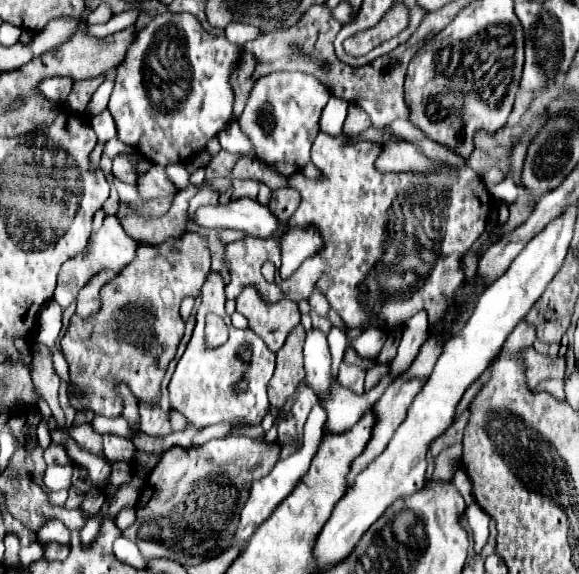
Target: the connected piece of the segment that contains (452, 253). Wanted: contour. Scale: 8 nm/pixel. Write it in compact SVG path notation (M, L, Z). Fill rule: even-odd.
M318 133L312 145L312 163L326 175L326 179L312 181L304 175L292 175L290 187L300 191L302 203L290 221L296 225L316 225L324 233L328 249L304 261L304 265L300 265L292 277L280 279L280 249L276 241L254 241L252 235L244 235L226 247L226 261L232 273L232 279L226 285L228 299L236 299L244 287L258 289L266 303L280 299L302 301L308 299L314 289L318 289L328 297L332 309L338 311L346 327L360 327L368 321L380 319L386 331L394 331L404 327L404 323L418 311L426 311L432 325L440 323L454 293L458 291L460 283L464 283L462 259L472 249L474 241L486 231L490 193L478 175L460 175L456 181L448 181L448 177L420 177L410 173L382 175L374 167L378 153L380 145L368 139L348 141L344 133L338 137ZM266 261L276 265L276 277L272 283L268 283L260 273Z

